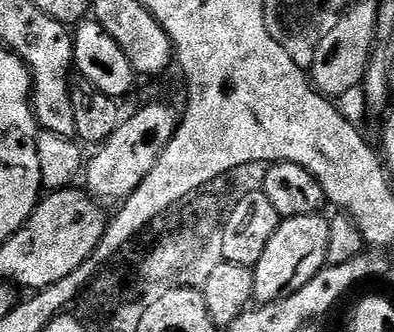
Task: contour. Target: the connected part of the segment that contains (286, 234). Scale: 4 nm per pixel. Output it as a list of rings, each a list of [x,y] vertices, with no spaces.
[[[318,213],[280,221],[273,240],[269,240],[261,260],[253,267],[256,303],[271,302],[274,298],[293,293],[297,288],[309,284],[309,280],[313,280],[313,276],[317,276],[317,272],[327,265],[331,223],[323,217],[322,213]]]

